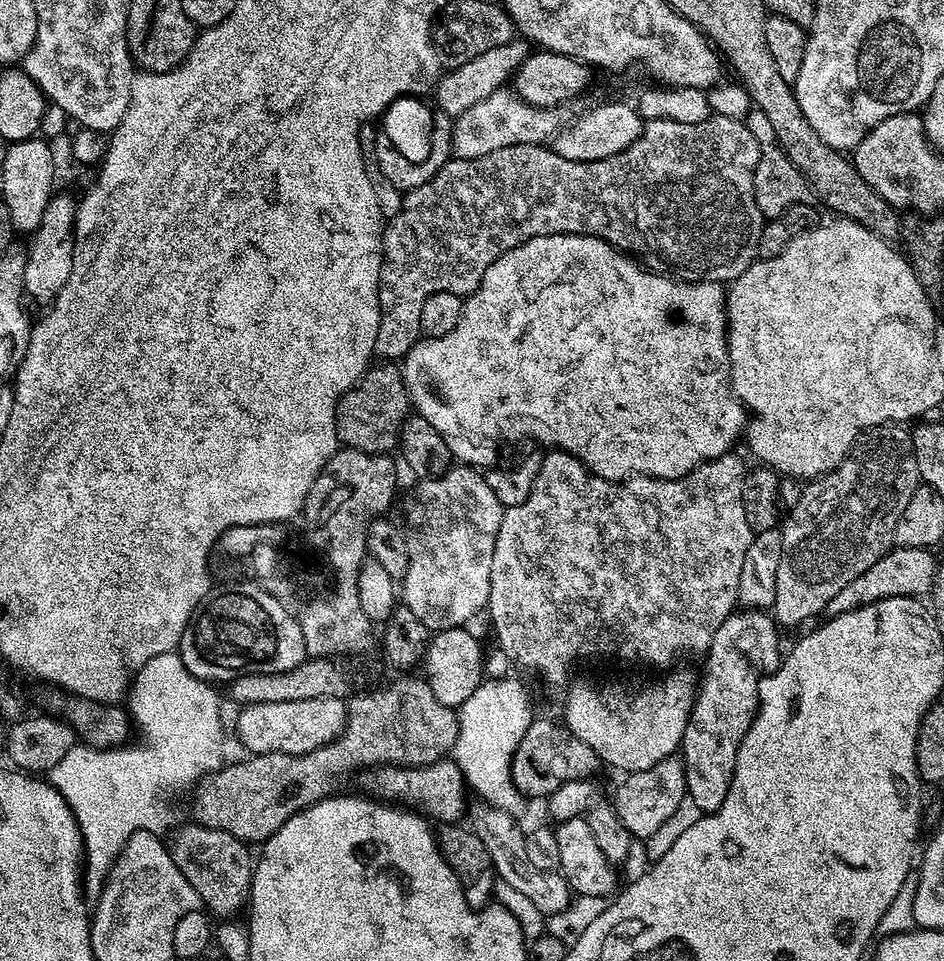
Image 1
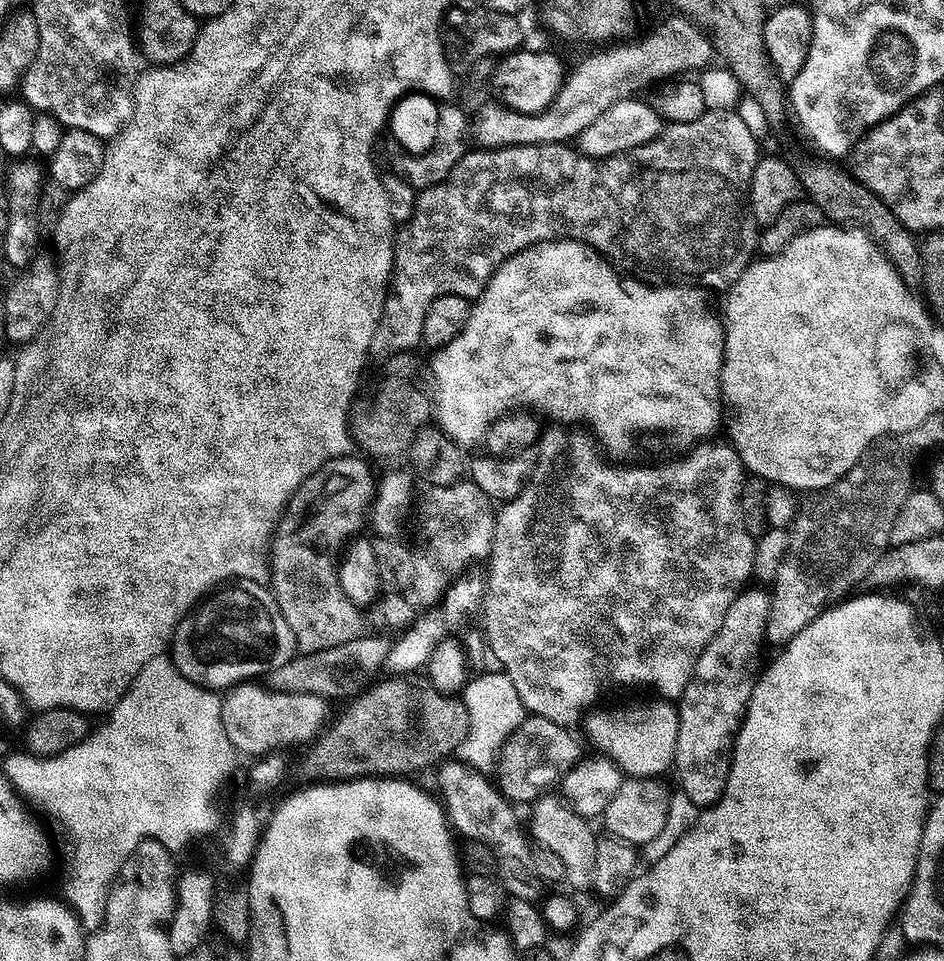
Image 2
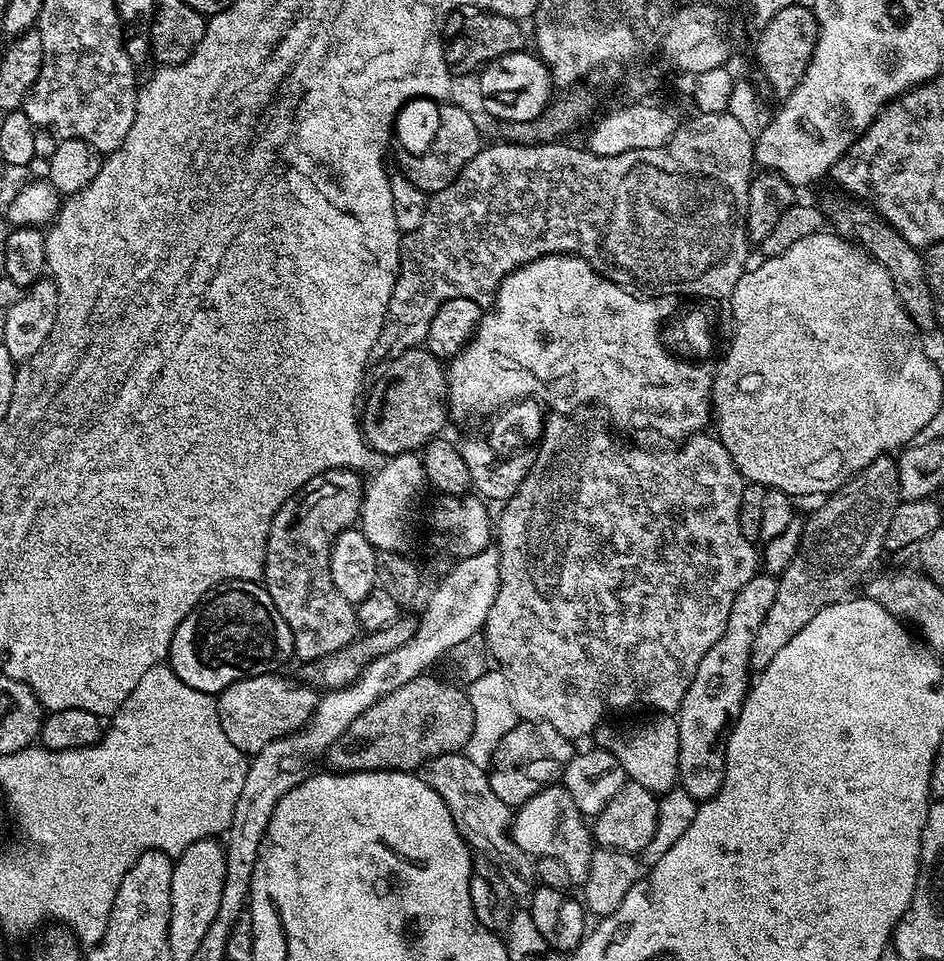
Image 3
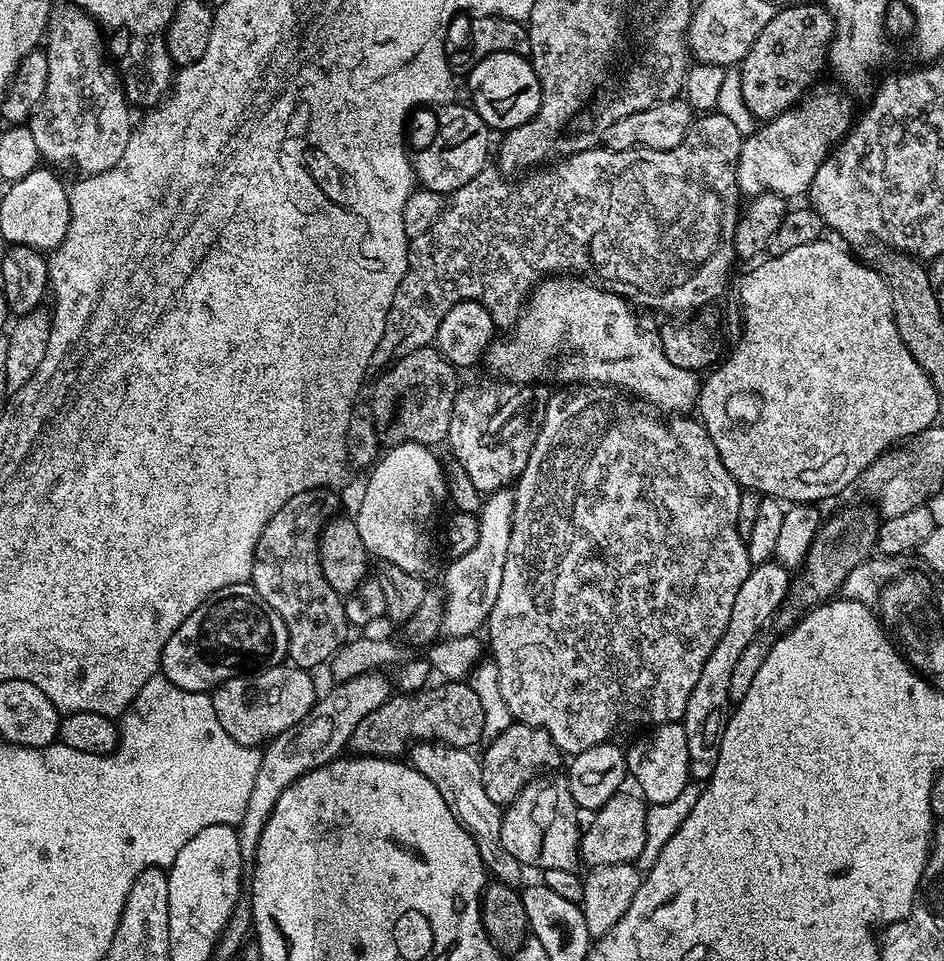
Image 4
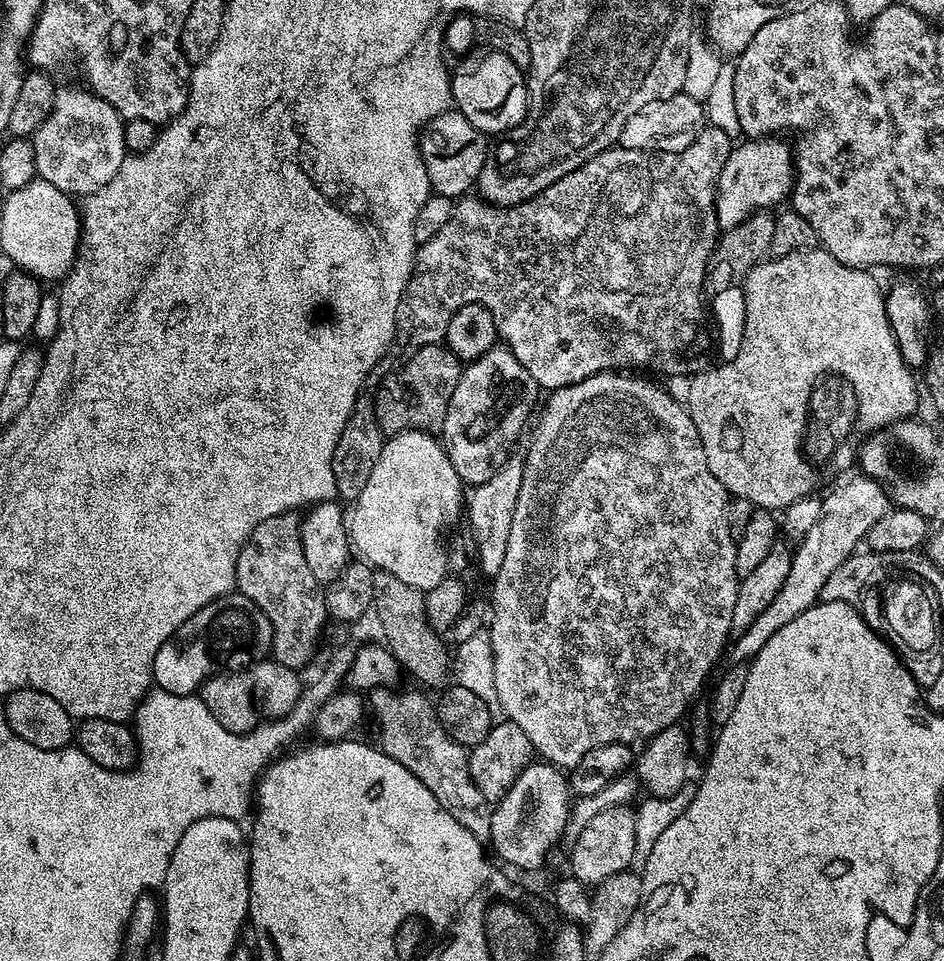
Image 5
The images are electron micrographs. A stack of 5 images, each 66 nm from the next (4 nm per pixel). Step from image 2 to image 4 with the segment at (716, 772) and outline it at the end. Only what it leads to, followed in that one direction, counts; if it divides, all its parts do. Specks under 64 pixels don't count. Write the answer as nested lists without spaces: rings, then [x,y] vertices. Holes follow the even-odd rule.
[[[769,562],[758,564],[748,573],[746,582],[738,586],[738,595],[734,597],[734,610],[730,610],[730,622],[726,622],[726,630],[722,638],[710,650],[710,658],[706,658],[706,666],[702,666],[702,674],[698,674],[698,682],[694,682],[694,690],[690,694],[690,702],[686,702],[684,719],[686,730],[686,746],[690,750],[688,774],[693,781],[706,782],[714,774],[714,766],[718,762],[720,735],[724,733],[726,717],[730,712],[730,674],[738,663],[742,650],[750,646],[752,640],[761,635],[760,627],[773,616],[790,592],[789,569],[781,564]]]

